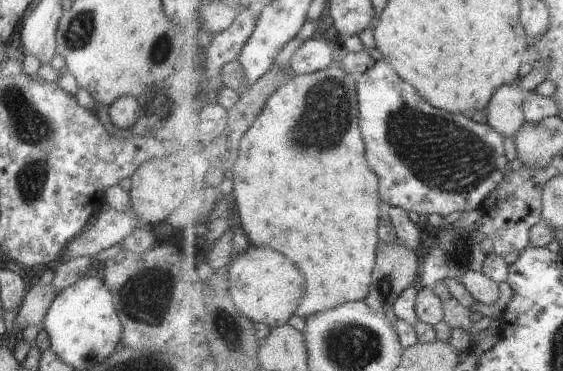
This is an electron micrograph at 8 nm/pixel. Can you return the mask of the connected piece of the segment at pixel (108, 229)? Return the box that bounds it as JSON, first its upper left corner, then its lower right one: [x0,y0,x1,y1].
[63,208,136,258]

